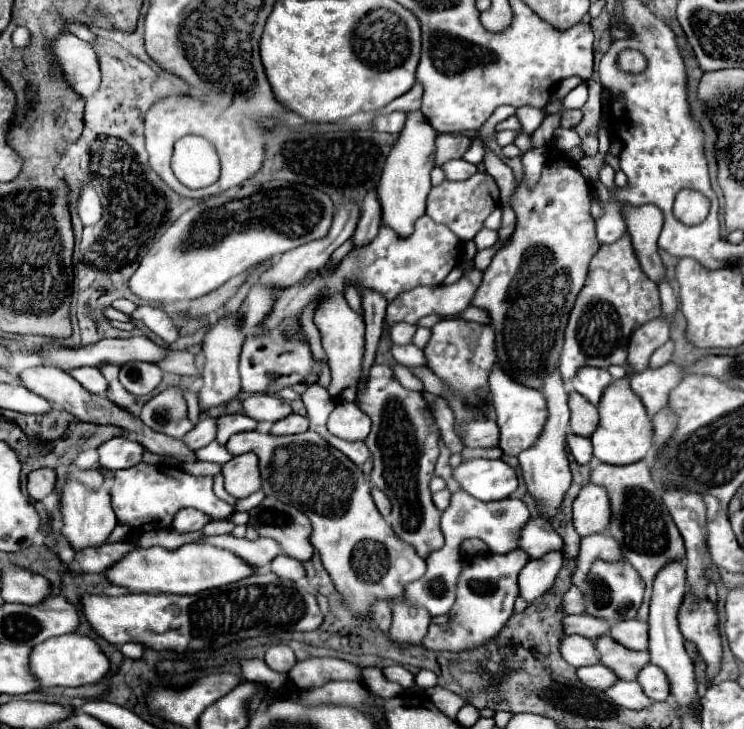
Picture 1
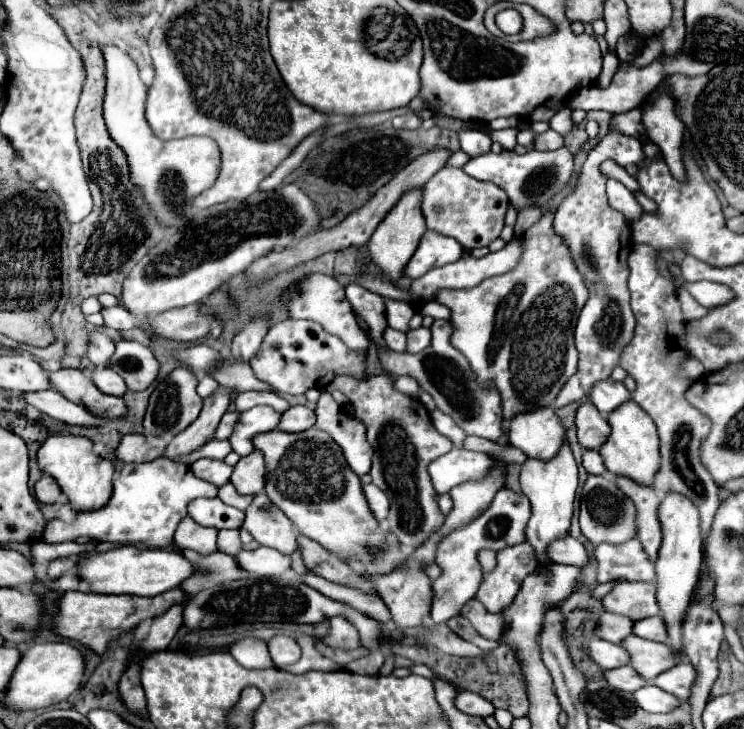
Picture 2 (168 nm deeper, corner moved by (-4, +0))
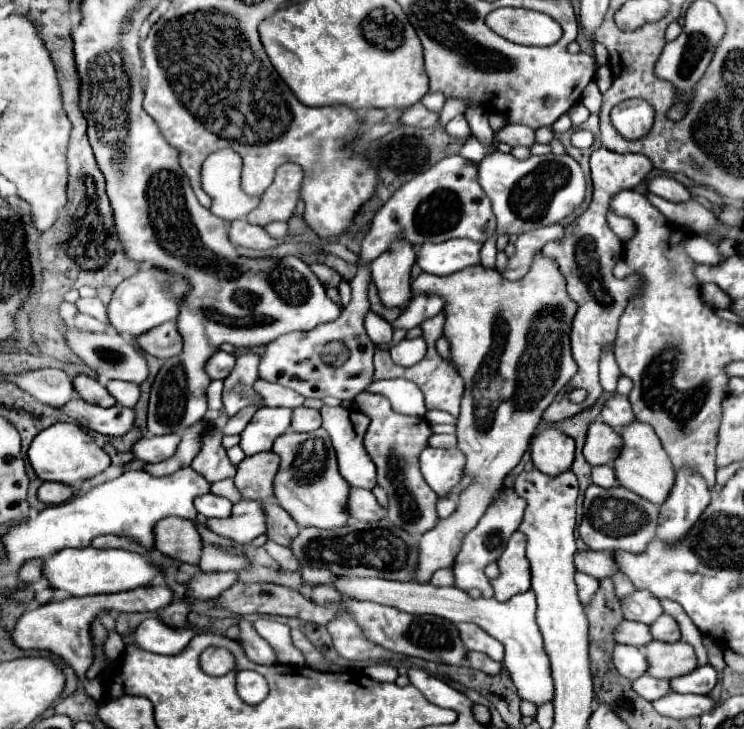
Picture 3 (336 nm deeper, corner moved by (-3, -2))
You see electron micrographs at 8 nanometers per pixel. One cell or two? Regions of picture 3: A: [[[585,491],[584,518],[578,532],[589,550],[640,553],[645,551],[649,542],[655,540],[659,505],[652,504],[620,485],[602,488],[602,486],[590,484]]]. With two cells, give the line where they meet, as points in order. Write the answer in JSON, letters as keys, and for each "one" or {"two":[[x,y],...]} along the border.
{"A":"one"}

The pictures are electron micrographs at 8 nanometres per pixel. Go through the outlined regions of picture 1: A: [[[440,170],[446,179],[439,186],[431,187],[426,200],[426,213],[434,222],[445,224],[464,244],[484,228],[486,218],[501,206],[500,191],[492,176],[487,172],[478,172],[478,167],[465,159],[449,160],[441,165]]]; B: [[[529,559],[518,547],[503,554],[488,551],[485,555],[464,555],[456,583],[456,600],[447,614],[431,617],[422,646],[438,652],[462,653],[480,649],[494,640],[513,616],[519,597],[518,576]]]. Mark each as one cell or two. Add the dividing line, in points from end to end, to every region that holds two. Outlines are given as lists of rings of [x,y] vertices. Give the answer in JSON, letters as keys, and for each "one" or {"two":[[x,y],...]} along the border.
{"A":{"two":[[477,172],[465,179],[457,181],[446,180]]},"B":"one"}

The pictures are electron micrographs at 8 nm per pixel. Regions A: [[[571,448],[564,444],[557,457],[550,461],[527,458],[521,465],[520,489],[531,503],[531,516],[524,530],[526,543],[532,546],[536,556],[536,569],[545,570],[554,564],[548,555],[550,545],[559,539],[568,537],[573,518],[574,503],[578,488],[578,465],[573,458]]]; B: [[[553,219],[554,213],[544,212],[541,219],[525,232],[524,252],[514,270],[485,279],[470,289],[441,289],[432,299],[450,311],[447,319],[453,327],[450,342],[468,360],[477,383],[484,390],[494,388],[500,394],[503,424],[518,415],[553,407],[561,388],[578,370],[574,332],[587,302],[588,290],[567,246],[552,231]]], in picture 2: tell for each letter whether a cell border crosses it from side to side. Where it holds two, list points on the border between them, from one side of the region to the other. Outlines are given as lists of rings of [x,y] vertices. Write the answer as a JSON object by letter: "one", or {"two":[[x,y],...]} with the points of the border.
{"A":"one","B":"one"}

